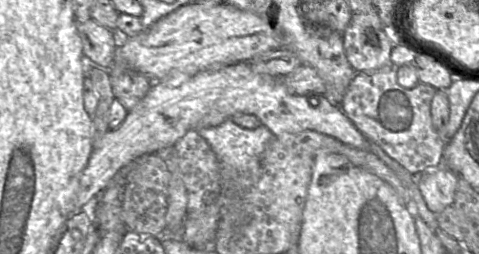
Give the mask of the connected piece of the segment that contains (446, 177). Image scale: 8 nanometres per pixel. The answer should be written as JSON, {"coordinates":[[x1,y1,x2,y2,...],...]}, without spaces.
{"coordinates":[[443,166,416,175,418,187,428,209,439,214,453,202,458,175]]}

